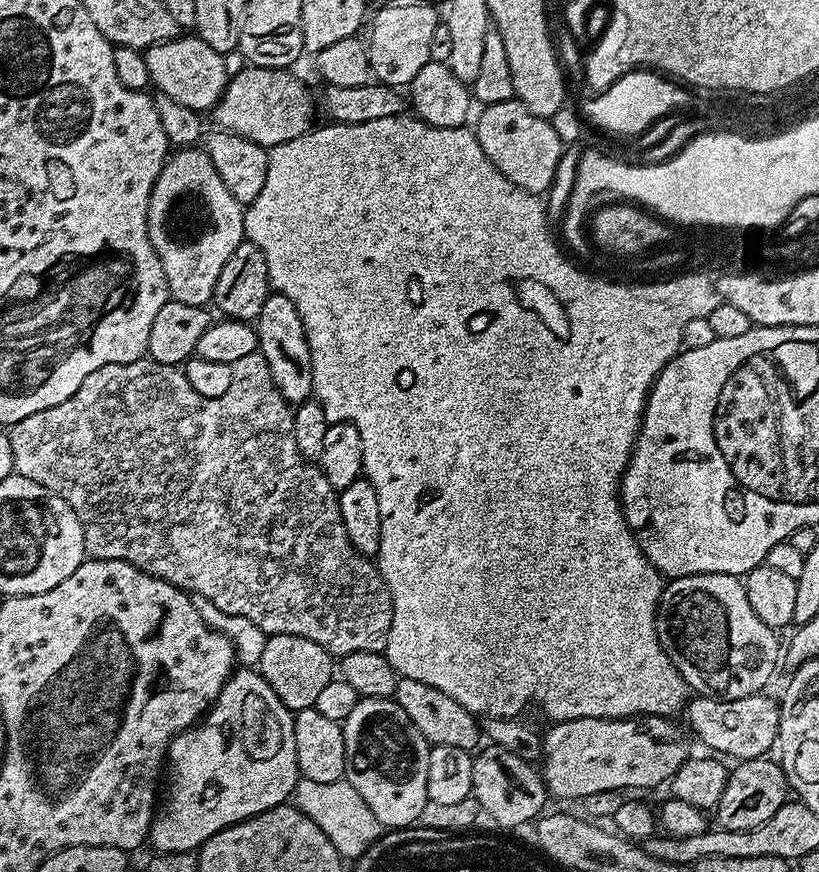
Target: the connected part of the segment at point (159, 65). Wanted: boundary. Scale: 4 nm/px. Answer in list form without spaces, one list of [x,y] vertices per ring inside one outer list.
[[[180,34],[174,40],[167,40],[144,52],[146,70],[150,70],[150,84],[157,93],[168,95],[182,106],[204,114],[215,109],[216,103],[224,96],[230,71],[224,65],[225,57],[218,50],[206,46],[195,34]]]

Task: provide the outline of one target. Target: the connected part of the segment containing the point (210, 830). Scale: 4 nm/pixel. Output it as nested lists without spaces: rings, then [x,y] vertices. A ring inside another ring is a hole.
[[[241,667],[239,670],[233,671],[222,686],[218,698],[212,703],[212,707],[208,709],[203,719],[172,739],[172,744],[168,747],[166,757],[166,784],[168,780],[168,789],[165,792],[163,789],[162,799],[159,801],[152,818],[152,825],[148,831],[147,843],[149,845],[153,844],[156,847],[155,851],[160,854],[166,852],[187,852],[192,854],[200,849],[207,840],[214,838],[214,834],[218,834],[223,828],[234,826],[238,822],[250,819],[251,816],[257,816],[266,810],[276,808],[285,803],[293,795],[298,781],[296,751],[294,750],[294,722],[292,718],[293,713],[289,712],[288,708],[281,702],[278,694],[274,694],[274,690],[270,690],[266,678],[262,678],[259,671],[253,670],[251,667]]]

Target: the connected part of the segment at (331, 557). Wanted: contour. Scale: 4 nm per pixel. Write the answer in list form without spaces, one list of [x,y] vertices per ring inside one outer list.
[[[257,350],[246,354],[246,358],[238,358],[238,362],[231,365],[230,390],[226,390],[226,394],[222,394],[222,398],[202,398],[202,394],[198,394],[198,390],[194,390],[194,386],[190,386],[190,382],[186,382],[183,371],[179,367],[160,364],[157,360],[151,358],[135,360],[129,364],[107,364],[102,366],[102,370],[94,370],[94,374],[90,374],[90,378],[86,378],[86,382],[82,382],[82,386],[78,386],[78,390],[69,400],[58,402],[58,406],[50,406],[50,410],[38,410],[38,414],[30,414],[30,418],[22,418],[22,422],[11,425],[7,429],[15,475],[38,482],[38,486],[42,486],[46,491],[62,498],[62,502],[66,502],[70,506],[70,510],[74,510],[74,514],[82,526],[84,551],[93,560],[121,560],[127,564],[132,564],[146,574],[157,576],[160,580],[173,584],[175,588],[182,588],[189,594],[193,592],[202,594],[203,597],[208,598],[210,602],[214,602],[214,606],[218,606],[218,609],[225,611],[226,614],[241,615],[243,618],[250,619],[255,626],[260,627],[268,636],[294,634],[302,638],[310,638],[310,642],[318,642],[318,646],[326,649],[329,656],[333,658],[354,654],[355,652],[383,652],[392,629],[392,599],[384,577],[380,575],[379,567],[369,557],[356,552],[352,543],[348,541],[346,526],[342,526],[340,521],[340,498],[337,489],[332,488],[330,482],[326,482],[326,474],[322,474],[319,466],[302,458],[302,454],[298,450],[298,442],[294,442],[293,405],[289,404],[286,398],[282,398],[278,386],[274,386],[274,378],[270,378],[270,366],[266,366],[266,358],[262,358],[262,354]]]

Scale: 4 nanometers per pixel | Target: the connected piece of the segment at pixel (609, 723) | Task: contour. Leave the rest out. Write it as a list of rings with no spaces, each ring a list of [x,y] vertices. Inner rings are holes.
[[[641,716],[626,720],[602,718],[574,718],[551,725],[552,729],[542,736],[542,779],[545,789],[560,800],[579,801],[581,796],[598,794],[600,791],[619,793],[626,788],[652,788],[655,784],[671,781],[672,775],[689,759],[690,751],[684,745],[678,729],[671,719],[663,716]]]

